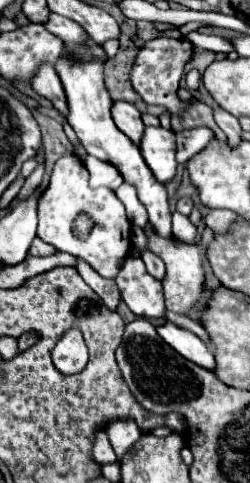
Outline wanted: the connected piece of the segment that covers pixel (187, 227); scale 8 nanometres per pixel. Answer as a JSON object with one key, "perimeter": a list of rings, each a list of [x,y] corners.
{"perimeter":[[[173,213],[173,237],[161,237],[153,229],[153,225],[145,225],[145,237],[147,237],[147,249],[155,255],[159,255],[167,267],[163,283],[163,293],[165,293],[165,307],[175,313],[187,313],[199,299],[201,299],[201,283],[203,283],[203,261],[205,261],[205,245],[213,239],[213,231],[207,229],[203,233],[201,245],[189,245],[195,239],[195,225],[189,221],[189,217],[181,213]]]}

